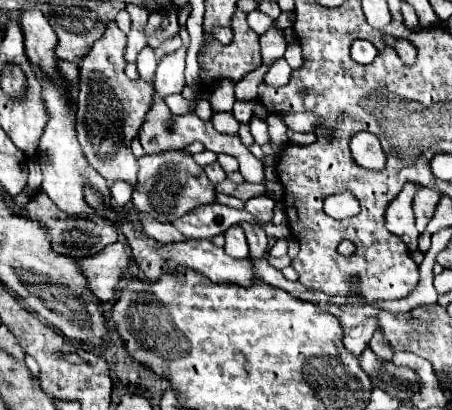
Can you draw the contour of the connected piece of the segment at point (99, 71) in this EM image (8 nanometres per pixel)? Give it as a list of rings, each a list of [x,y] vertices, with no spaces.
[[[107,22],[107,28],[103,36],[91,46],[89,54],[81,62],[81,80],[79,80],[79,98],[77,98],[77,134],[81,148],[89,160],[89,164],[109,182],[127,182],[131,186],[137,184],[137,160],[131,152],[131,140],[137,136],[139,128],[145,122],[145,114],[153,104],[155,96],[155,84],[147,82],[143,78],[129,80],[123,72],[125,60],[123,60],[123,50],[125,50],[125,34],[117,28],[115,22]]]

